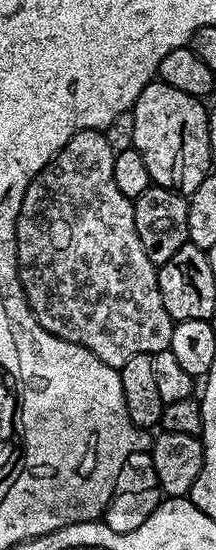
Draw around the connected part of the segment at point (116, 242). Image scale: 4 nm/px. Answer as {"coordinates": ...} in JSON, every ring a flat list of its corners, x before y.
{"coordinates":[[92,128,75,134,57,153,57,157,47,166,43,166,39,174,35,174,31,186,27,186,17,219,17,273,29,308,35,314,39,326,43,326,43,330,91,350,91,354,95,354,113,368,119,370,127,362,127,358,135,358,135,354,163,352,169,347,175,322,163,306,163,294,159,294,157,268,151,262,151,258,147,258,143,242,139,242,139,234,135,234,133,201,128,200,119,191,119,186,115,186,115,153,111,150,111,142,107,142,104,131]]}

